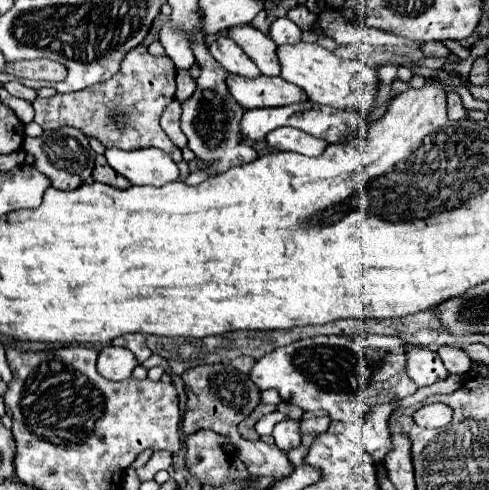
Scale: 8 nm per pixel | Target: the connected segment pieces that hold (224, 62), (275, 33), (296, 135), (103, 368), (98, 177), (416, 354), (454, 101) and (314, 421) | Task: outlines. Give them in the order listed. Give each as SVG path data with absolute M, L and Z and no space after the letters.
M220 35L216 41L208 43L208 51L230 73L244 75L244 77L258 77L260 75L260 69L252 63L252 59L230 37Z
M282 17L282 19L276 19L272 25L270 25L270 37L282 45L282 43L300 43L302 41L302 29L290 21L288 17Z
M278 127L276 131L268 133L266 143L272 149L298 151L298 153L308 155L308 157L320 155L328 145L324 139L316 139L316 137L312 137L300 129L294 129L294 127Z
M106 345L100 349L100 355L98 355L98 373L104 377L104 379L110 379L110 381L124 381L130 377L132 369L136 367L136 359L134 355L124 349L124 347L114 347L114 345Z
M98 155L96 157L96 169L92 173L94 181L100 181L100 183L106 183L106 185L112 185L116 189L128 189L130 187L130 181L126 177L120 177L120 173L116 173L104 155Z
M406 347L406 349L408 349L408 377L412 377L412 381L418 387L432 385L448 377L448 371L444 369L436 353L420 347Z
M450 92L447 94L447 115L454 119L464 119L466 117L466 109L458 97L458 93Z
M310 417L302 419L302 433L324 433L330 425L328 417Z

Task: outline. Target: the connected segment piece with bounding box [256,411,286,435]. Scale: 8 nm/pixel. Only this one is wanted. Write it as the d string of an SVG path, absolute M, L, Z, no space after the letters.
M274 411L274 413L264 415L264 417L256 423L256 431L258 431L258 435L272 435L272 429L274 429L276 423L280 423L282 419L286 419L286 415L280 413L280 411Z

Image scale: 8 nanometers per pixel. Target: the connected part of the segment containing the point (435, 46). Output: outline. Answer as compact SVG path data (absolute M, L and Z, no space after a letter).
M426 43L422 51L426 57L448 57L450 55L450 49L442 43Z

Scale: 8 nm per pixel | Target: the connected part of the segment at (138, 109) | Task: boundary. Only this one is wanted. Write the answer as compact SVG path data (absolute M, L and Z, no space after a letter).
M144 45L134 47L124 57L120 71L100 83L92 85L82 91L74 93L58 93L50 99L36 99L34 111L36 111L36 123L42 129L58 129L58 127L76 127L88 137L96 137L106 149L144 149L144 147L156 147L166 151L176 163L182 163L182 151L168 139L164 129L160 127L160 117L164 109L174 101L174 77L176 67L172 65L172 59L168 55L154 57L148 53Z

